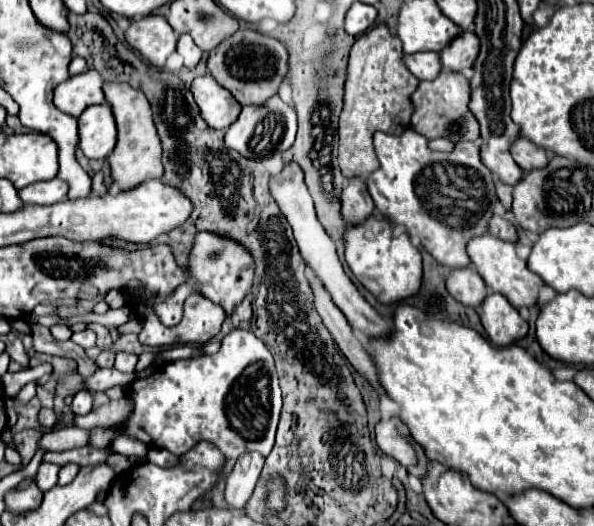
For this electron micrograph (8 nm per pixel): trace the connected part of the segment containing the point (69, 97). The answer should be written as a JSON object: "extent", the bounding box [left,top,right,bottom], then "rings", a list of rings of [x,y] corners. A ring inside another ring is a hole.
{"extent":[55,69,103,117],"rings":[[[89,69],[81,75],[69,77],[67,81],[59,83],[55,89],[55,107],[65,111],[67,115],[79,117],[89,105],[97,105],[103,103],[103,79],[97,71]]]}

